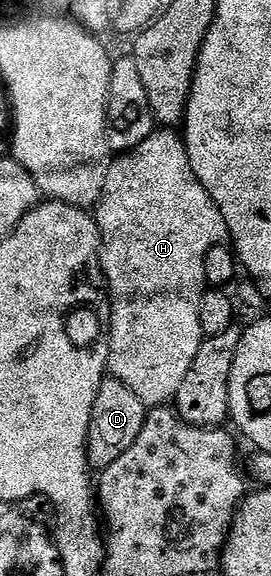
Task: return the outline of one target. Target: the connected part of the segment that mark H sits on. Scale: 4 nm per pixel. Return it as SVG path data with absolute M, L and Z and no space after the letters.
M159 128L140 147L115 156L104 179L96 206L96 220L102 240L102 275L110 299L109 376L132 387L147 407L162 407L177 398L184 375L200 351L204 334L200 327L200 303L206 292L204 263L212 247L223 244L230 232L218 205L196 179L181 132Z

